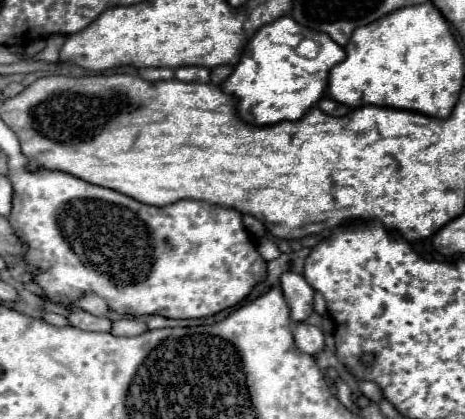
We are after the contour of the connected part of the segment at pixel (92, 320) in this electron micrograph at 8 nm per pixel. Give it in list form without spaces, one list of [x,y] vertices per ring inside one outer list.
[[[71,310],[69,314],[69,322],[75,326],[75,328],[81,328],[81,330],[91,330],[91,332],[109,332],[111,330],[111,320],[109,318],[97,318],[89,312],[83,312],[83,310]]]

